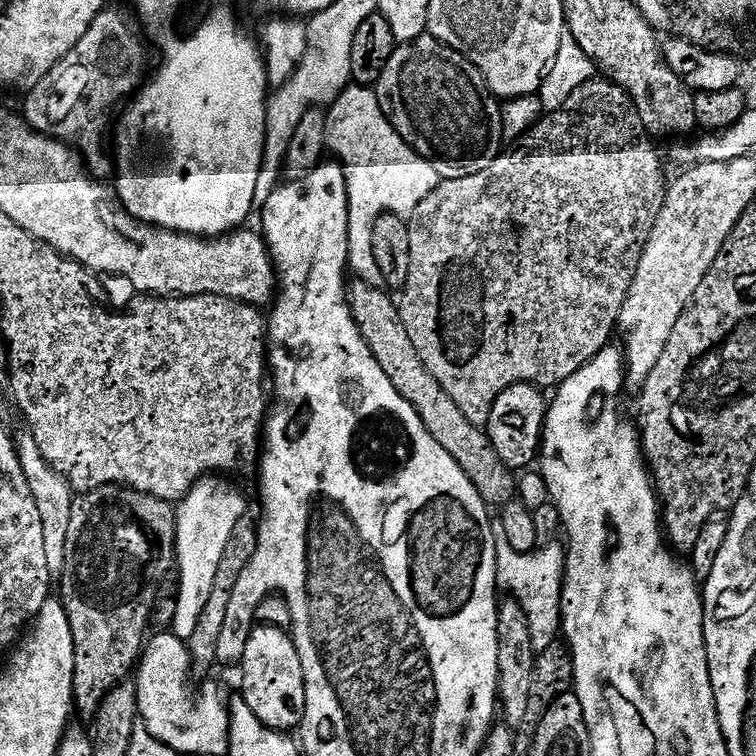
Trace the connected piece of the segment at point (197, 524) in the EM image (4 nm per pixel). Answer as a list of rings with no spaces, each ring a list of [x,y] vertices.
[[[220,474],[203,476],[189,490],[184,499],[175,505],[176,509],[176,557],[175,563],[180,570],[180,593],[176,596],[176,613],[172,616],[171,631],[183,641],[188,641],[194,634],[194,626],[198,626],[198,618],[202,618],[202,610],[206,610],[206,601],[210,599],[210,590],[214,590],[214,574],[218,574],[218,562],[222,562],[222,550],[226,550],[226,542],[230,542],[230,534],[234,526],[238,526],[238,518],[246,514],[244,496],[231,484],[231,479]]]

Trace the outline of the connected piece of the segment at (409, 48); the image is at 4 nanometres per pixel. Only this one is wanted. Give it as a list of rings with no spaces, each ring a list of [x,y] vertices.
[[[425,34],[414,41],[396,46],[385,62],[374,91],[381,104],[382,114],[394,130],[422,158],[433,164],[443,180],[478,174],[478,170],[486,170],[486,166],[490,166],[490,162],[494,162],[494,158],[502,151],[505,138],[501,101],[489,93],[484,75],[462,53],[455,52],[433,36]]]

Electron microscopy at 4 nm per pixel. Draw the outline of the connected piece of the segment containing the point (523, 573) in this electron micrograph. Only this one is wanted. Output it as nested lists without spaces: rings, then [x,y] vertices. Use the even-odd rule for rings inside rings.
[[[540,548],[520,554],[512,552],[512,566],[503,567],[502,582],[508,586],[509,592],[519,601],[521,608],[528,615],[531,646],[536,652],[549,649],[559,639],[561,622],[561,590],[563,588],[564,564],[567,551],[560,548]]]

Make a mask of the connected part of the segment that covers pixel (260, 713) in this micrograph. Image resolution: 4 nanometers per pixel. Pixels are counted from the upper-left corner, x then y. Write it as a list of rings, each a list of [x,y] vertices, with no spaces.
[[[255,625],[247,638],[240,670],[240,698],[253,710],[258,720],[268,728],[285,734],[299,729],[305,718],[305,674],[291,635],[277,627]]]

